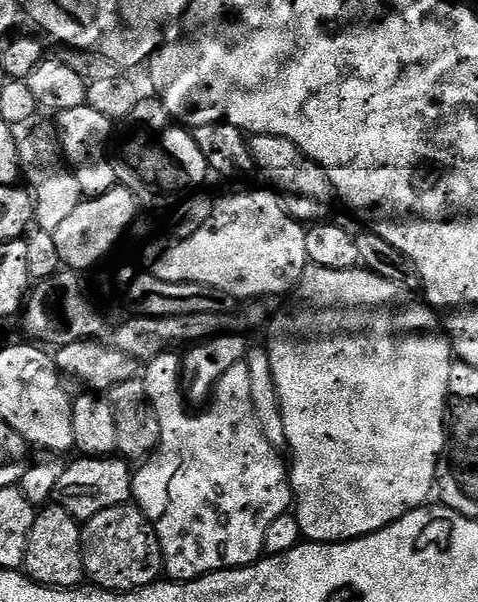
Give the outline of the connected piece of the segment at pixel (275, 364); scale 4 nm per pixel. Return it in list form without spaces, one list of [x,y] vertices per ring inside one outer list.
[[[313,265],[307,266],[302,280],[293,292],[293,299],[294,304],[291,305],[290,311],[276,316],[274,324],[272,324],[273,319],[269,324],[270,343],[268,342],[272,377],[284,417],[286,447],[291,455],[289,455],[288,474],[292,492],[292,511],[297,515],[302,534],[309,542],[346,543],[350,539],[359,539],[392,525],[400,517],[423,506],[429,500],[426,498],[435,490],[440,460],[448,442],[450,374],[456,359],[452,354],[451,340],[440,330],[439,316],[425,302],[417,303],[414,297],[407,294],[397,283],[384,281],[384,277],[376,277],[368,270],[337,271]]]

